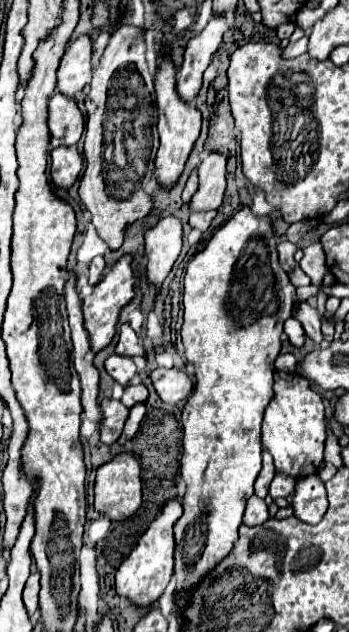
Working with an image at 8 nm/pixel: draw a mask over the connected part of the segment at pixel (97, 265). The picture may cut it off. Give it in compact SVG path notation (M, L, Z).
M96 256L96 258L90 262L90 280L88 280L88 282L90 282L92 286L102 280L104 268L106 268L106 262L104 262L102 256Z

